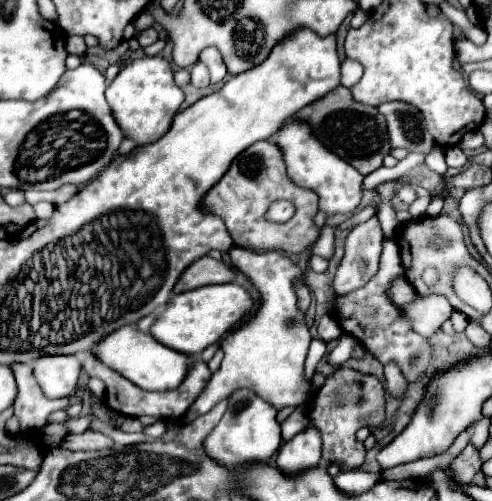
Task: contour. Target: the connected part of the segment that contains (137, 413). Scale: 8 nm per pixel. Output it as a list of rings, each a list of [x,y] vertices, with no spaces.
[[[86,354],[84,358],[84,370],[88,374],[96,374],[96,378],[100,378],[104,384],[106,384],[106,398],[110,401],[110,408],[118,412],[118,414],[124,414],[124,416],[134,416],[134,418],[140,418],[140,416],[160,416],[160,418],[180,418],[186,414],[186,410],[192,406],[192,402],[200,396],[200,392],[204,390],[206,382],[210,380],[210,370],[206,366],[206,362],[194,358],[192,360],[192,366],[184,378],[184,382],[176,388],[176,390],[168,390],[168,392],[148,392],[148,390],[142,390],[138,386],[134,386],[130,380],[122,378],[118,372],[110,370],[108,366],[104,366],[94,354]]]

